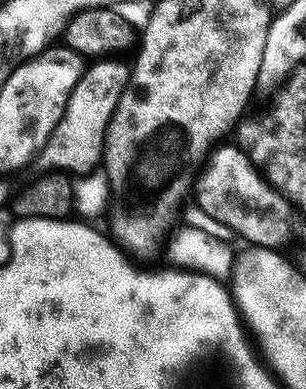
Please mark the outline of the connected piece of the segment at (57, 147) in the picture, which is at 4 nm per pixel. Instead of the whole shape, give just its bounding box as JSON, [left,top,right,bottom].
[35,56,131,176]

